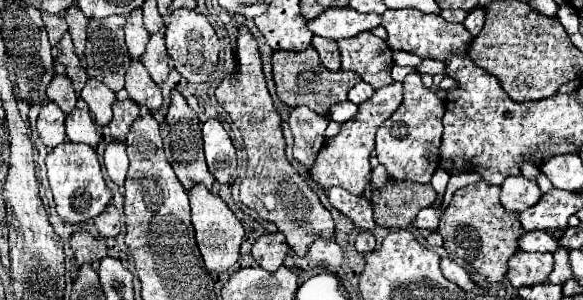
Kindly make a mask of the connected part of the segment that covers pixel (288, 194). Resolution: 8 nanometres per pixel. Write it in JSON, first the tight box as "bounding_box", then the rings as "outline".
{"bounding_box":[216,26,334,256],"outline":[[[238,26],[238,44],[236,44],[236,70],[226,76],[216,88],[218,104],[228,112],[232,122],[238,126],[244,138],[244,148],[248,154],[246,176],[240,184],[240,202],[260,214],[262,220],[274,222],[278,230],[286,236],[290,248],[304,256],[310,244],[316,238],[332,238],[334,222],[330,212],[320,204],[314,190],[306,184],[306,180],[294,170],[288,162],[282,136],[282,120],[272,104],[270,92],[266,88],[266,78],[262,72],[262,58],[258,50],[258,42],[250,34],[246,26]]]}

